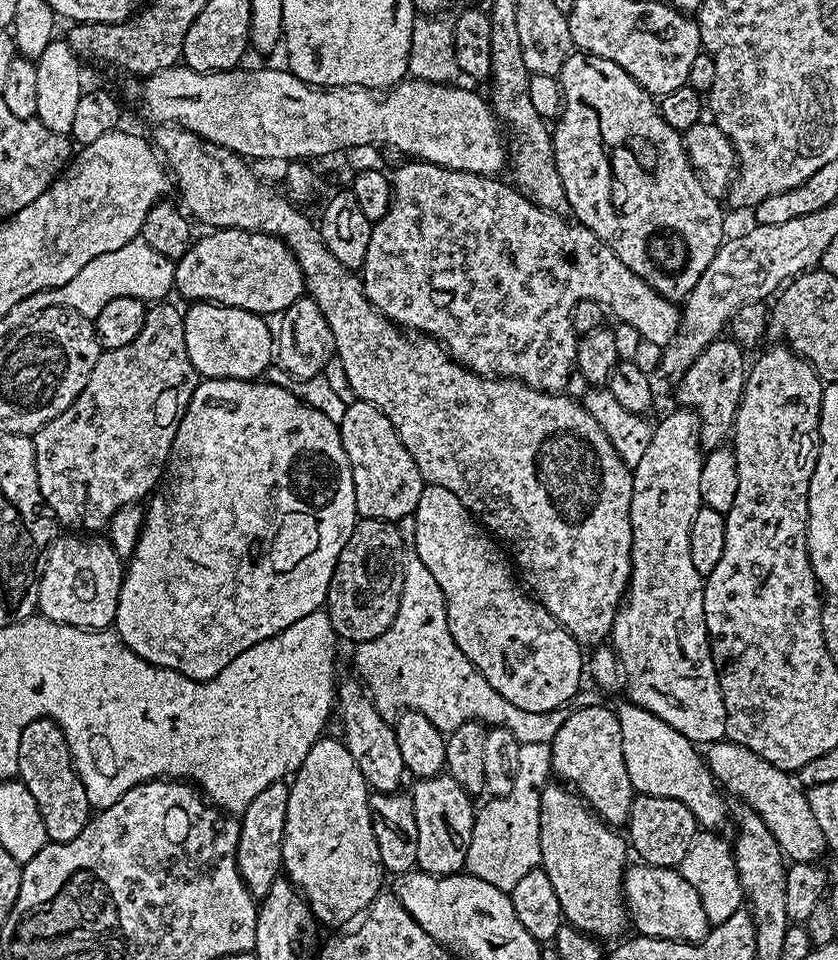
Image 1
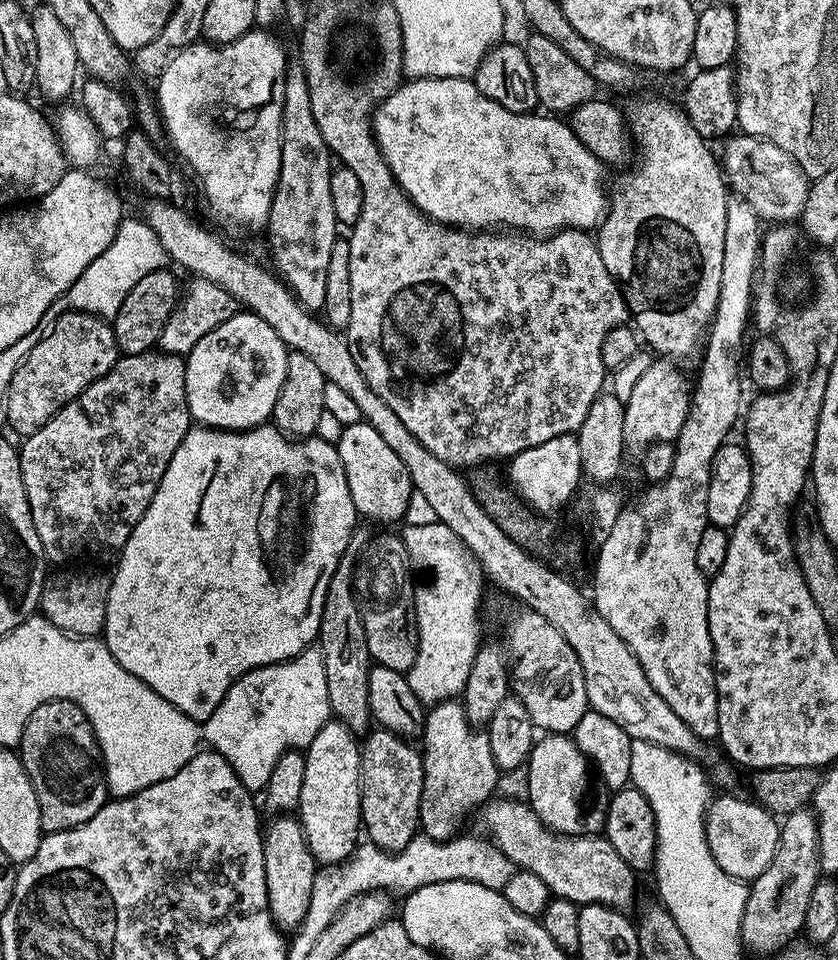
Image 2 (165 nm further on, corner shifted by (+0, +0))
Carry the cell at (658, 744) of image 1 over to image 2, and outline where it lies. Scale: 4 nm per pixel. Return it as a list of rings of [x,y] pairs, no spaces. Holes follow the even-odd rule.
[[[728,792],[723,794],[726,795],[715,797],[708,806],[704,820],[707,845],[710,846],[714,860],[726,874],[751,882],[756,880],[773,861],[780,837],[780,824],[771,812],[766,811],[755,801],[742,800],[728,795],[730,794]]]

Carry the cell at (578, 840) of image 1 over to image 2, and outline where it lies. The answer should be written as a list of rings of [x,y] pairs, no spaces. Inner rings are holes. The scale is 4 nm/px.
[[[541,735],[528,756],[526,767],[529,776],[527,803],[550,831],[561,836],[595,836],[604,832],[609,789],[600,782],[592,788],[590,762],[571,735]]]

